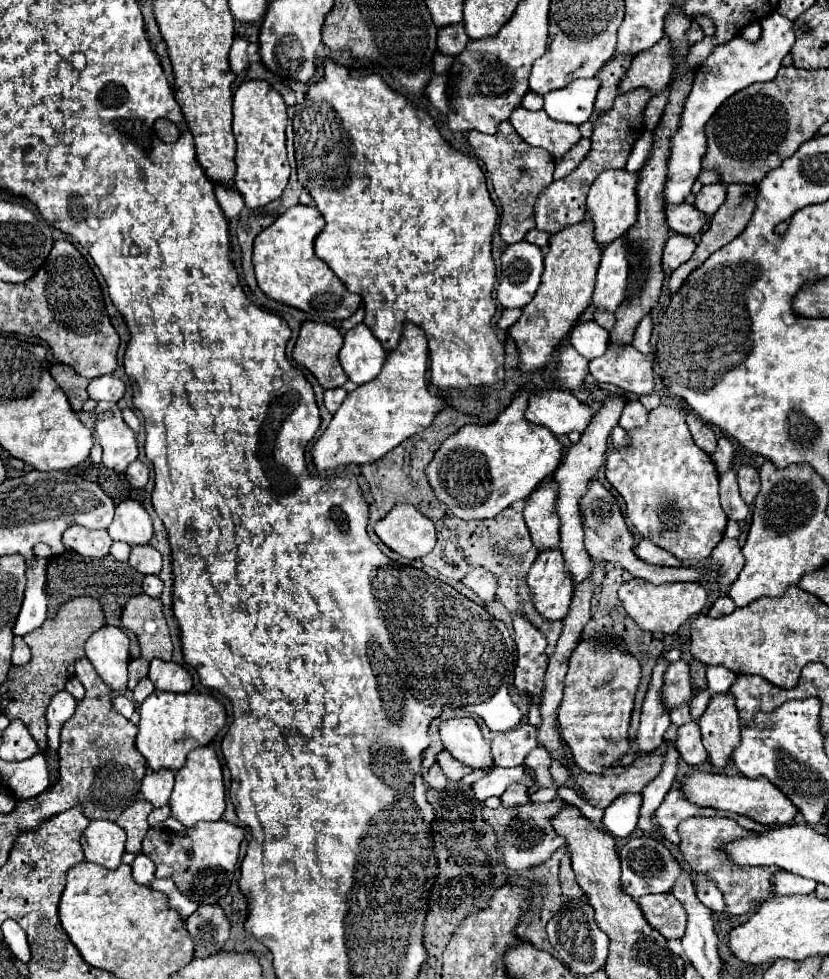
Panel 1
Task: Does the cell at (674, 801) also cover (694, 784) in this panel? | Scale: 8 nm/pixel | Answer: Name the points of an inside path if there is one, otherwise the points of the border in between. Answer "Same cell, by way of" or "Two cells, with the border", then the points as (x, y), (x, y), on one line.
Two cells, with the border (677, 785), (678, 788), (682, 789), (682, 794), (692, 804), (699, 805), (699, 807), (718, 809), (721, 810), (723, 813), (727, 813)

